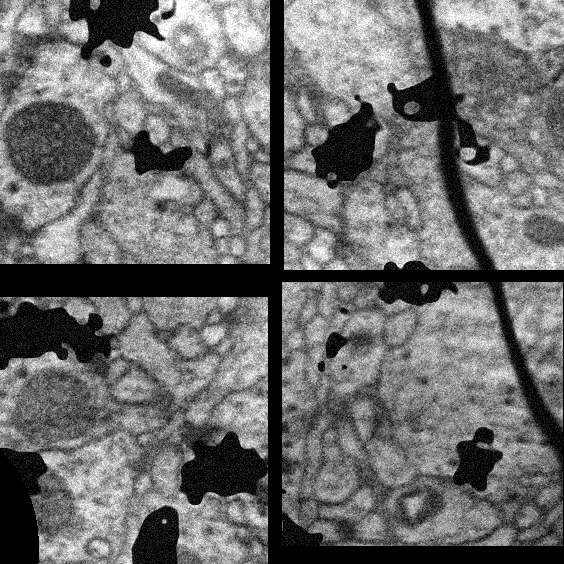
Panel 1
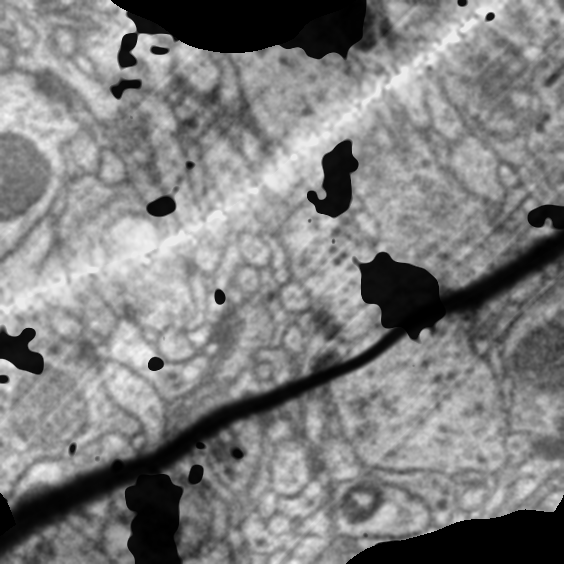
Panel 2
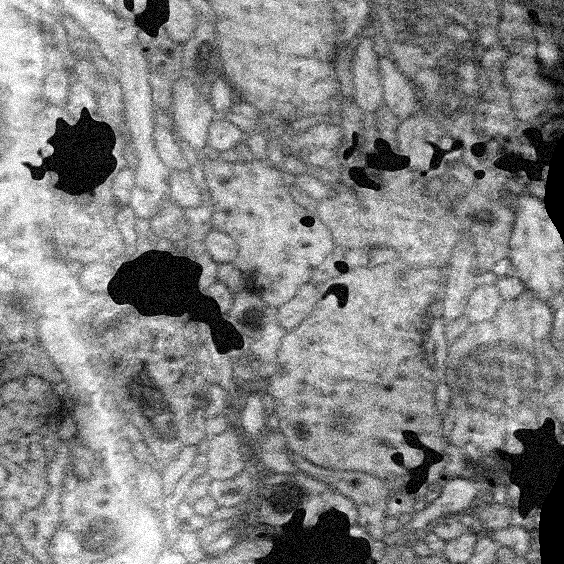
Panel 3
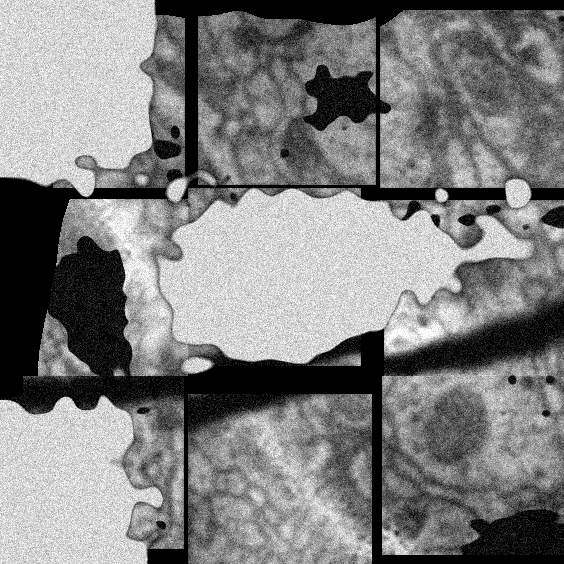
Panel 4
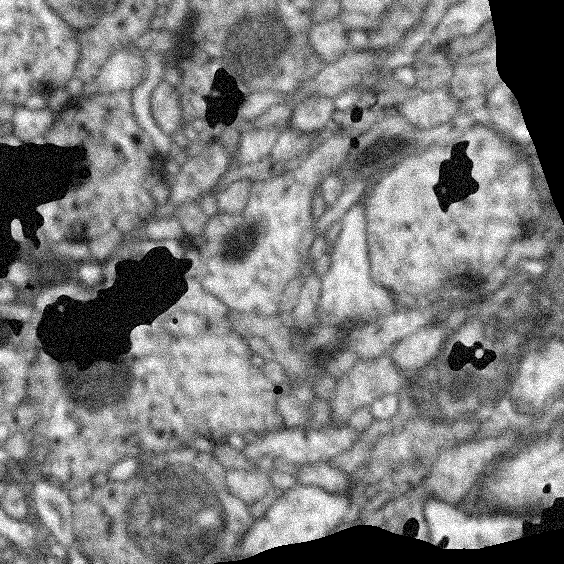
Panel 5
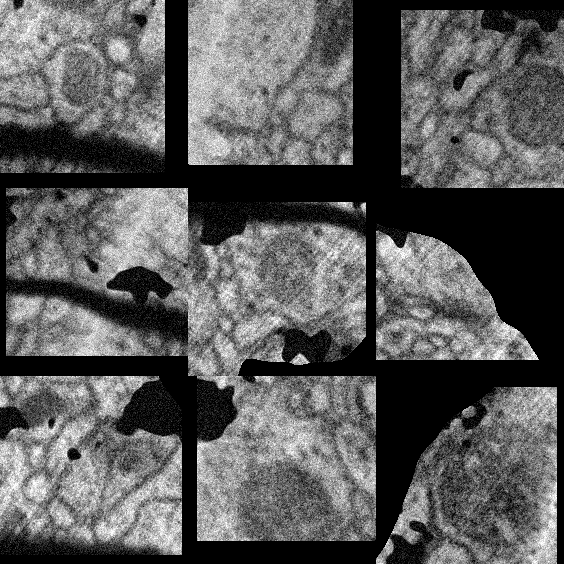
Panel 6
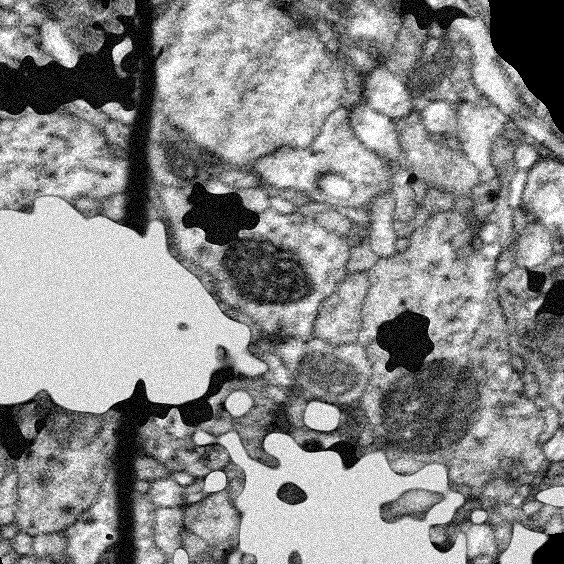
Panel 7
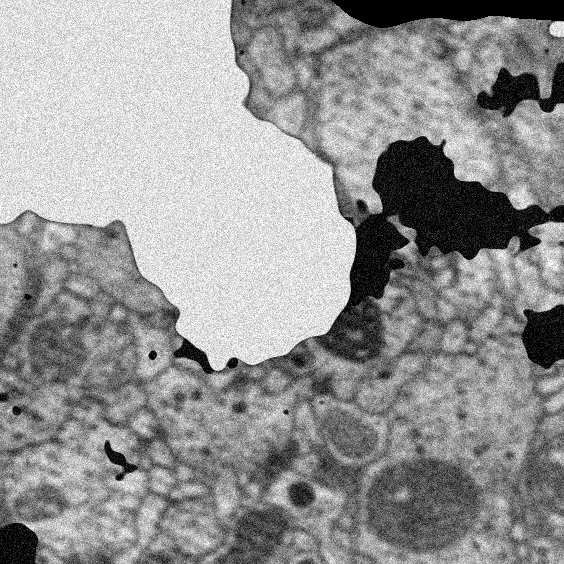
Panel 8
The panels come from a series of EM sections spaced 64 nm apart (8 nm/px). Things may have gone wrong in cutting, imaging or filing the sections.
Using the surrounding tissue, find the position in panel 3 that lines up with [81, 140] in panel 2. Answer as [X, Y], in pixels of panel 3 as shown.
[55, 71]

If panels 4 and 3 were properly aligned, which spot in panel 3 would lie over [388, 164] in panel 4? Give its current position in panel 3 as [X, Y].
[299, 87]

